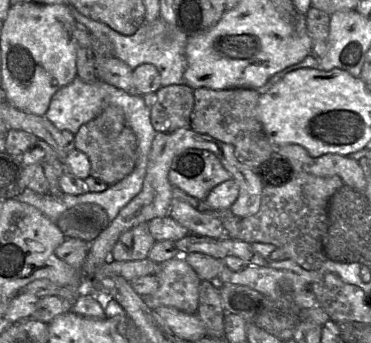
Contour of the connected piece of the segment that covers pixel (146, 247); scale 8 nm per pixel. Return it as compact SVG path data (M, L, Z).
M141 223L119 237L109 258L117 262L144 260L148 258L155 242L156 240L149 231L148 223Z

